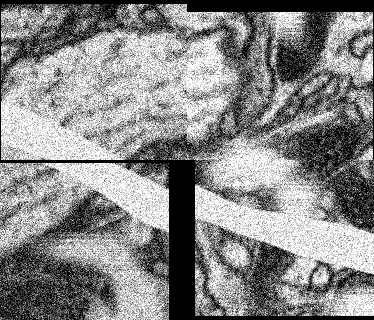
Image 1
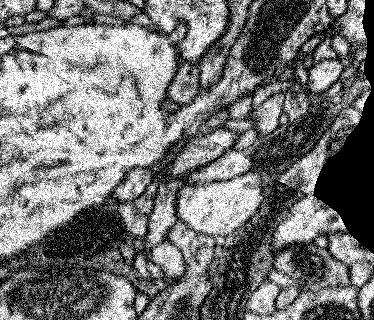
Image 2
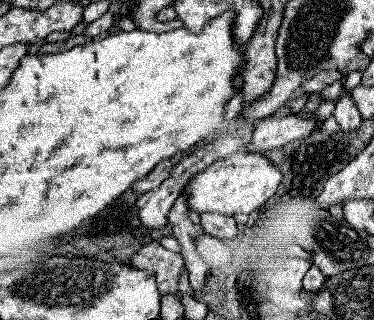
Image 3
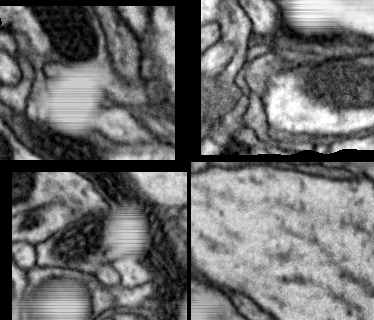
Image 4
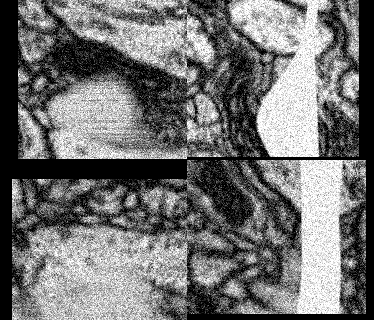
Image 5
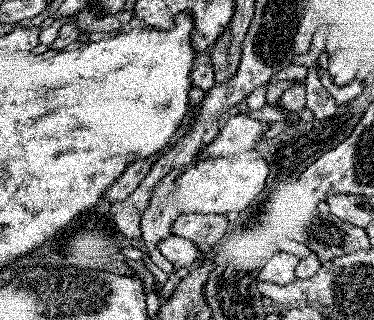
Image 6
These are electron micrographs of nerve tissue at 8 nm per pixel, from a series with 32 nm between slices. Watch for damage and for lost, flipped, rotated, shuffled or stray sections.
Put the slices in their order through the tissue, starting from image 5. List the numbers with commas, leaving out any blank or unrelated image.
5, 2, 6, 4, 3, 1

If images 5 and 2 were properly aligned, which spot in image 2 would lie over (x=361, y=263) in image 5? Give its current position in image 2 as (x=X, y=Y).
(x=177, y=132)

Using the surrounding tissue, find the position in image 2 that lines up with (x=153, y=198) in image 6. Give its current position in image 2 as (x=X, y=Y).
(x=156, y=202)

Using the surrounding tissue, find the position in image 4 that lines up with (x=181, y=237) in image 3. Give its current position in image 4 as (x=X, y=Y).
(x=240, y=46)

